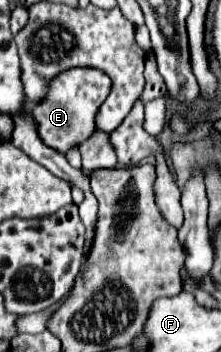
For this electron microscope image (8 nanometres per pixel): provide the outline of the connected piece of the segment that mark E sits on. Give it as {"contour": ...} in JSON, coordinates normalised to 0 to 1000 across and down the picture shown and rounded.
{"contour":[[[335,190],[317,202],[281,202],[281,213],[253,213],[226,230],[208,281],[190,281],[190,293],[163,293],[145,304],[145,327],[181,395],[217,418],[299,440],[326,418],[353,418],[371,401],[416,389],[443,372],[434,366],[443,310],[480,287],[498,247],[507,247],[507,224],[471,202],[407,196],[407,190],[389,196]]]}

